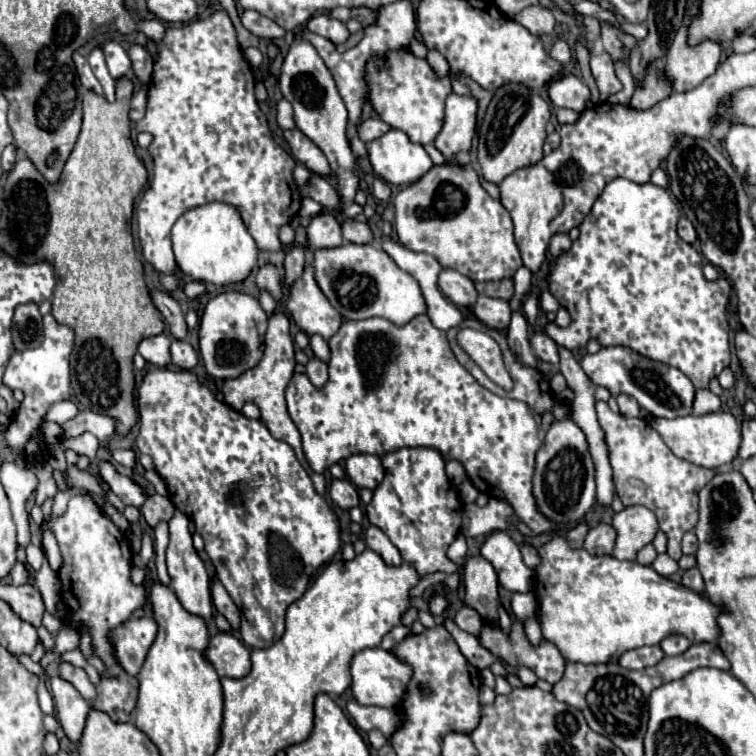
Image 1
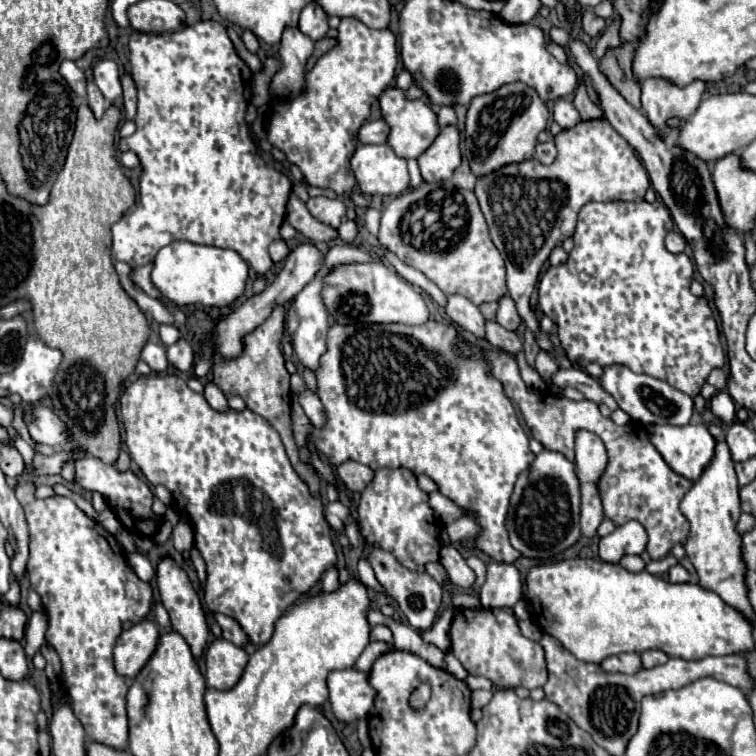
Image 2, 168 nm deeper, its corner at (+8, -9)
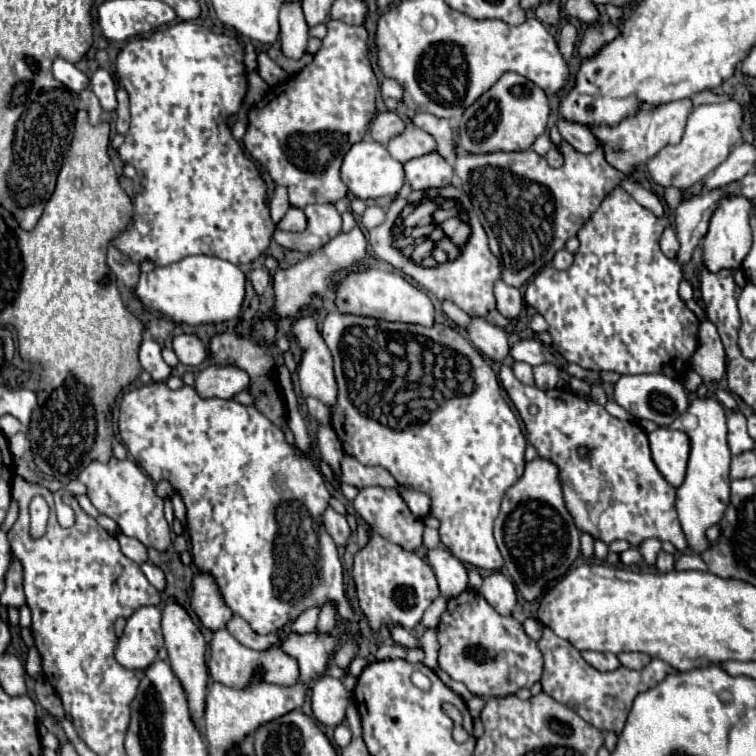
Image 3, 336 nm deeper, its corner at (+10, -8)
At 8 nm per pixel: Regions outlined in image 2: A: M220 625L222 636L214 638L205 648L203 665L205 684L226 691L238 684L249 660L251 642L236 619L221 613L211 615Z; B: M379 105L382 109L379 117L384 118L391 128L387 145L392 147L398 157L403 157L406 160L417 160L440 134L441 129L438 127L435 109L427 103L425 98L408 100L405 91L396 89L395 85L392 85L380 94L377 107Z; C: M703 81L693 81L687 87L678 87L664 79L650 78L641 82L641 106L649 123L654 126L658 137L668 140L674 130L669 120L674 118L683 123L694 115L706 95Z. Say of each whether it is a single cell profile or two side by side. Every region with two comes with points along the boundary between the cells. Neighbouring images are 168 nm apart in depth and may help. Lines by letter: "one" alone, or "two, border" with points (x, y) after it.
A: two, border (221, 636), (238, 646), (247, 648)
B: one
C: one

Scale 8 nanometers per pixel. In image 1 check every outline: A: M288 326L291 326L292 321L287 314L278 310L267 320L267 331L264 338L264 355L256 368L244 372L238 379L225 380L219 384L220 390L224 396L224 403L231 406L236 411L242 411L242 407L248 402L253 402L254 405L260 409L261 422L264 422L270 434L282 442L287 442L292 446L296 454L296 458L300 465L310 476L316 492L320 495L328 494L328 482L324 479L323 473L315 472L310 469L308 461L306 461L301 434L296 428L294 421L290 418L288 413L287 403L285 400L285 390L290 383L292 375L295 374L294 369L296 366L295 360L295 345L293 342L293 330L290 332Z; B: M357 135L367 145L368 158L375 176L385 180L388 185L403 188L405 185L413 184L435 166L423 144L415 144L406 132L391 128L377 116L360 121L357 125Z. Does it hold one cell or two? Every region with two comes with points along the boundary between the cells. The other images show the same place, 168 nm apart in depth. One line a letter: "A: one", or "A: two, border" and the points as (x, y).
A: one
B: two, border (391, 129), (378, 137), (366, 144)

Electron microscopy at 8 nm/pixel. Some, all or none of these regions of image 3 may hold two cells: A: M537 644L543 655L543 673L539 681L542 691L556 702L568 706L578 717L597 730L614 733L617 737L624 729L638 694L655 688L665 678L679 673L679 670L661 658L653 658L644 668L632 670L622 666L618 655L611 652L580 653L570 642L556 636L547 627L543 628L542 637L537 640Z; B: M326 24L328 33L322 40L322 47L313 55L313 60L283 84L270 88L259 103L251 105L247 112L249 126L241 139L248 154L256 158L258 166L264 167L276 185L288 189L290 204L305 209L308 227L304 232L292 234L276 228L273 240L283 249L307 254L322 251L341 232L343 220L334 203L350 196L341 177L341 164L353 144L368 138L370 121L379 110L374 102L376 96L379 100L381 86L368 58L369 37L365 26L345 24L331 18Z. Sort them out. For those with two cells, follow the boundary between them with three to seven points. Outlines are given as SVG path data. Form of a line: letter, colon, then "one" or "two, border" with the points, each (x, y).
A: two, border (582, 653), (581, 655), (598, 670), (612, 670), (621, 666)
B: two, border (333, 204), (314, 202), (309, 203), (305, 208)

